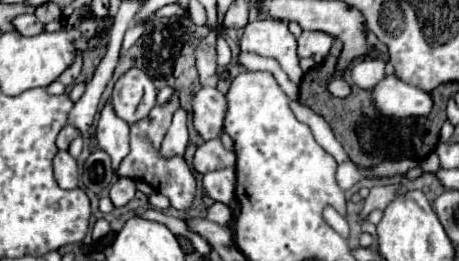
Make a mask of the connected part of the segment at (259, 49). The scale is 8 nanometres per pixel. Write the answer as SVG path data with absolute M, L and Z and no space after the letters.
M259 19L249 23L241 37L241 51L273 57L293 83L301 83L303 71L297 57L297 39L291 35L285 21Z

